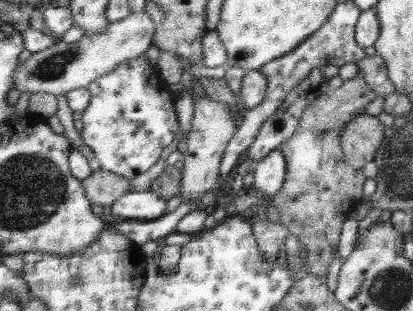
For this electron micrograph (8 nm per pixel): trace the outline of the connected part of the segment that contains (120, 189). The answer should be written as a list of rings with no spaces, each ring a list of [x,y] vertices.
[[[100,168],[83,180],[88,197],[96,204],[114,206],[118,200],[133,191],[133,180],[121,174]]]

